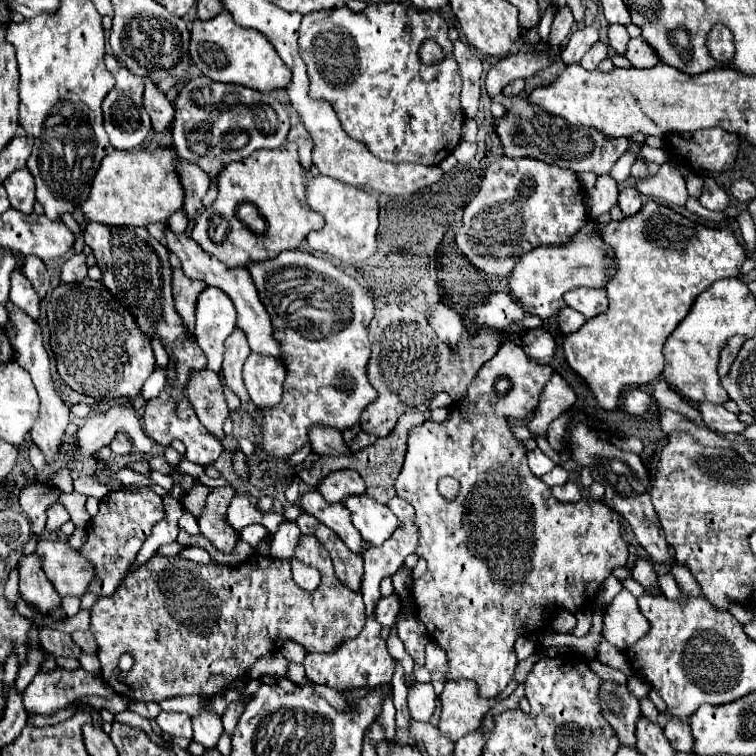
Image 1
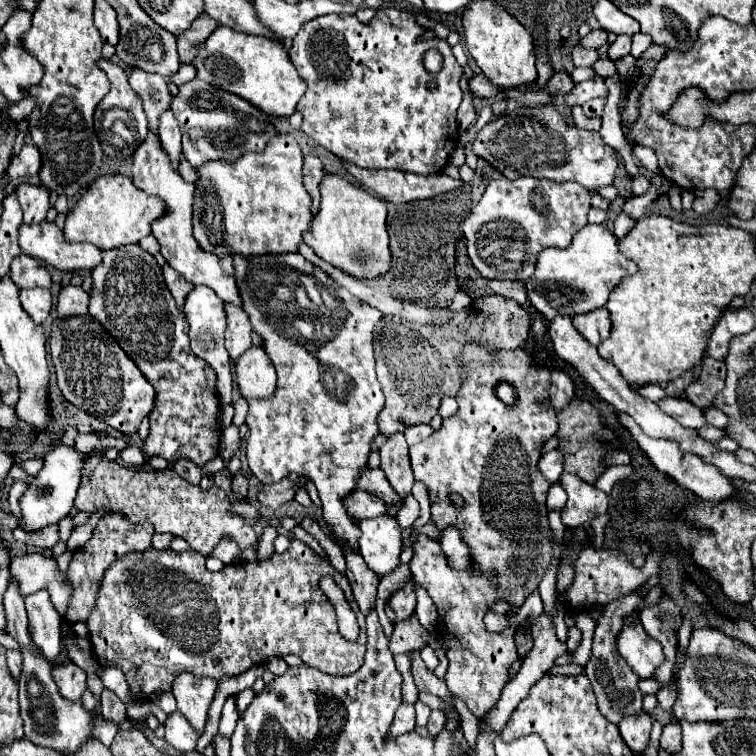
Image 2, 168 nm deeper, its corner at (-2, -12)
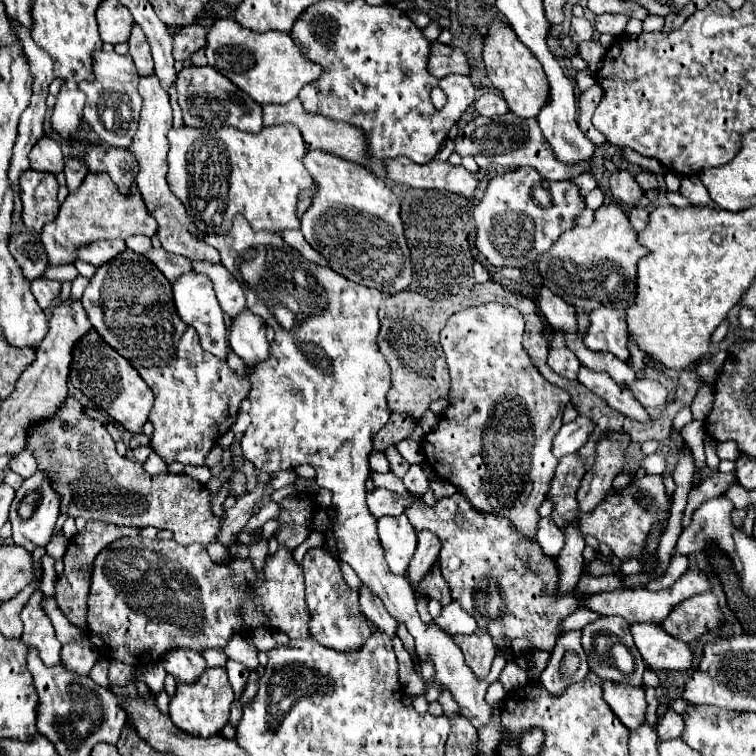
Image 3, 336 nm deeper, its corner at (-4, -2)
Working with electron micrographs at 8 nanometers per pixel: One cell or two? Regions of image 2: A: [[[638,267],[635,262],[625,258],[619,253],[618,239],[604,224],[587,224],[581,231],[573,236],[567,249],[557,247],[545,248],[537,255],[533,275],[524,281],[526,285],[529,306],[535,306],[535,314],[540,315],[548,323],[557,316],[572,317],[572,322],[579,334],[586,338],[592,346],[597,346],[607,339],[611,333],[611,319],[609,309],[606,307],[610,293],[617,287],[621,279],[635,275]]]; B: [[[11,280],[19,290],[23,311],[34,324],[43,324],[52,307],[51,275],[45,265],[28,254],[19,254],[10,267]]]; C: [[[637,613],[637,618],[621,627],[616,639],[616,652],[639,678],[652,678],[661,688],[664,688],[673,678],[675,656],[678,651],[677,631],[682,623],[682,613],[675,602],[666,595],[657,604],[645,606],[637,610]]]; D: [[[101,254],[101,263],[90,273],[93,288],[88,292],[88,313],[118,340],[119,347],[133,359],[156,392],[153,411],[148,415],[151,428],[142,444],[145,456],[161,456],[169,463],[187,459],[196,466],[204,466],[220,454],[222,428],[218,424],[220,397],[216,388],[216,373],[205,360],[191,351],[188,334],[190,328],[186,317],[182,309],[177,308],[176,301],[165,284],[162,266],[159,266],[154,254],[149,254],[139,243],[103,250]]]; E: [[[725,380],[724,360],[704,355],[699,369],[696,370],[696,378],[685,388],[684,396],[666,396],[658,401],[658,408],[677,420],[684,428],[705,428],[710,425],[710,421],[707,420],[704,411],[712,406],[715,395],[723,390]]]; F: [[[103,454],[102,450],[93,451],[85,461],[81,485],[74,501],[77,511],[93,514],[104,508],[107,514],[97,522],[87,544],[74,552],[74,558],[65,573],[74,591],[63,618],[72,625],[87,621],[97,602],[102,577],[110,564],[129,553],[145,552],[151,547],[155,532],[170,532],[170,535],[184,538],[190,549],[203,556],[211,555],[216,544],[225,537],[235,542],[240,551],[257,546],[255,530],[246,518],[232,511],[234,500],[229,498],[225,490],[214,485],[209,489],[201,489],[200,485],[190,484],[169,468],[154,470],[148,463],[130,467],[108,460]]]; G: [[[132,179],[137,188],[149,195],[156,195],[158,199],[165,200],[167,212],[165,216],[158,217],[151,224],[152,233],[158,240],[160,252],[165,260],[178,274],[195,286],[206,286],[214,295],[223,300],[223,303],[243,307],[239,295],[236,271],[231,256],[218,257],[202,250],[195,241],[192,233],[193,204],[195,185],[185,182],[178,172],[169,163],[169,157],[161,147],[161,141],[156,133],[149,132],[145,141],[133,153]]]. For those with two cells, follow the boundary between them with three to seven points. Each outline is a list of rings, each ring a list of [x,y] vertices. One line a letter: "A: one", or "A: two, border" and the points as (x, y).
A: two, border (605, 307), (595, 307), (586, 312), (577, 313), (572, 317)
B: two, border (20, 289), (36, 287), (49, 289)
C: two, border (636, 618), (662, 648), (664, 659), (652, 677)
D: one
E: two, border (684, 395), (694, 403), (704, 410)
F: two, border (107, 512), (119, 511), (132, 523), (148, 520), (156, 531)
G: one

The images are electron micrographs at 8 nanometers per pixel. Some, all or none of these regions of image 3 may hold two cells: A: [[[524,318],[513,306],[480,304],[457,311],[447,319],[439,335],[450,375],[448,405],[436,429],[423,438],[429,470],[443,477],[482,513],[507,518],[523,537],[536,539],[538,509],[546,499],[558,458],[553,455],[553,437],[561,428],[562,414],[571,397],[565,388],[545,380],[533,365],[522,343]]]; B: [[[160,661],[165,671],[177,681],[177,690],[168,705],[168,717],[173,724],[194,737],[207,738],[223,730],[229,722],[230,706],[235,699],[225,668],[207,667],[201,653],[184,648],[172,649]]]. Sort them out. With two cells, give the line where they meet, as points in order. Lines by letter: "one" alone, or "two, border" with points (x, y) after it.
A: one
B: two, border (206, 666), (196, 680), (189, 682), (177, 681)

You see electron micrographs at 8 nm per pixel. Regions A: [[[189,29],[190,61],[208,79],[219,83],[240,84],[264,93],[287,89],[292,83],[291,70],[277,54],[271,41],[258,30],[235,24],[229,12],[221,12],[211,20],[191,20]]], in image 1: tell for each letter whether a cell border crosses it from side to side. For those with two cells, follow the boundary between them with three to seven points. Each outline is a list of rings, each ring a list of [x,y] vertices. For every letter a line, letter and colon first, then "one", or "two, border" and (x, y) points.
A: one

